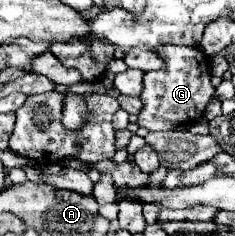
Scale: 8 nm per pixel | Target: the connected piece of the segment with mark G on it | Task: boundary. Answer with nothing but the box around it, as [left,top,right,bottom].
[137,46,215,130]

